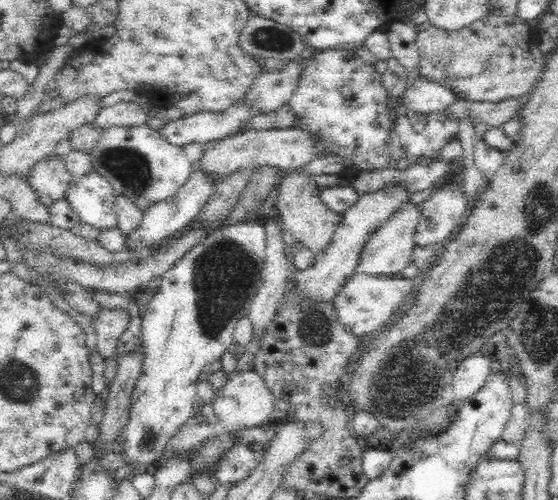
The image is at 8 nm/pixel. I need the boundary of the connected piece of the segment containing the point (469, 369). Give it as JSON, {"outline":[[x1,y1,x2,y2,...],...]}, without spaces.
{"outline":[[481,353,469,355,462,359,455,370,452,385,456,399,468,399,478,393,492,375,490,359]]}

